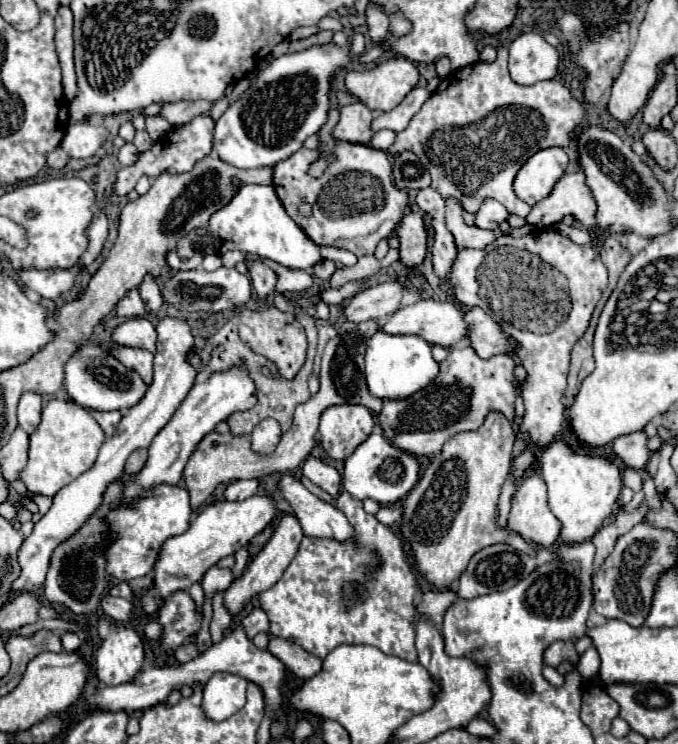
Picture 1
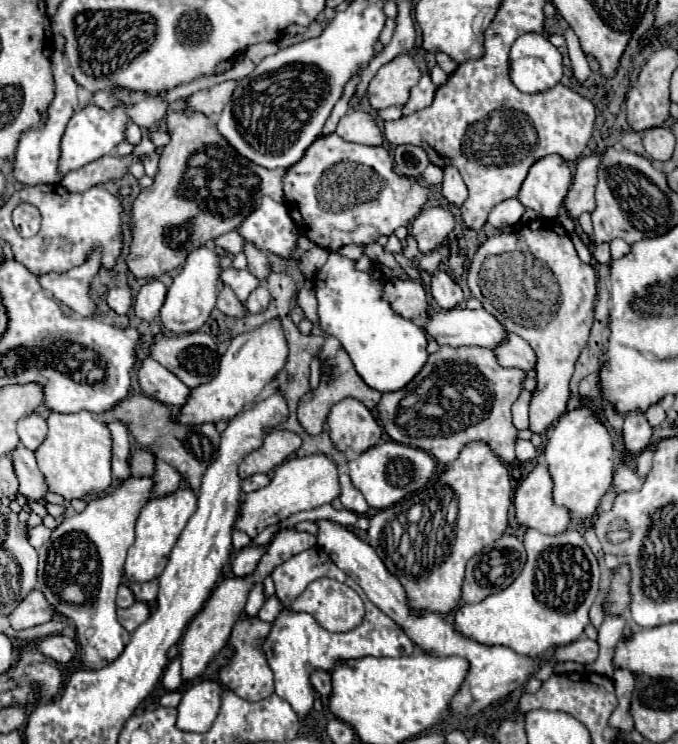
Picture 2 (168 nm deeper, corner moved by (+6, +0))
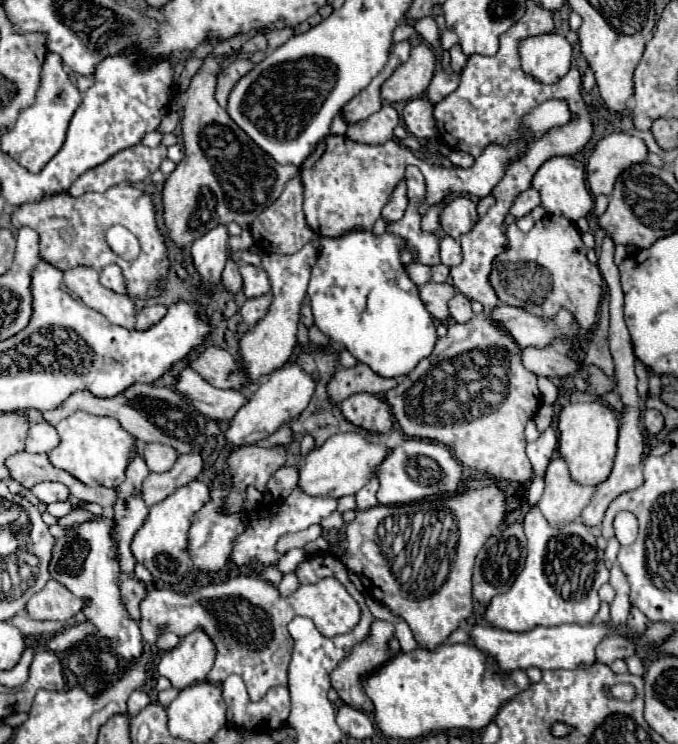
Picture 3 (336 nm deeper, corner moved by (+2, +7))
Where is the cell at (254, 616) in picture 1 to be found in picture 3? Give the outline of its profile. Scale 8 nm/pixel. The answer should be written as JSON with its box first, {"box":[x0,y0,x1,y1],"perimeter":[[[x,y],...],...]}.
{"box":[277,574,299,596],"perimeter":[[[285,574],[283,580],[281,580],[281,584],[277,586],[277,590],[279,590],[281,596],[289,596],[289,594],[293,594],[297,588],[299,588],[299,582],[297,582],[295,574]]]}

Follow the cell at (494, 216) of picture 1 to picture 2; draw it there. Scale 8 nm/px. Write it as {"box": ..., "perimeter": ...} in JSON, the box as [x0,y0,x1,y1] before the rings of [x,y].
{"box":[489,199,525,227],"perimeter":[[[507,199],[507,201],[499,203],[497,207],[493,207],[493,211],[489,213],[489,225],[513,227],[521,221],[523,213],[525,213],[525,207],[521,205],[519,199]]]}

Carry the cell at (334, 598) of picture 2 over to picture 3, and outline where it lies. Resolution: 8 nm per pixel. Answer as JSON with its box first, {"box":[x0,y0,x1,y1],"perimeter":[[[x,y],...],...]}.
{"box":[139,576,361,700],"perimeter":[[[239,576],[239,578],[229,580],[229,582],[217,582],[217,584],[207,584],[207,586],[195,588],[189,594],[179,594],[179,592],[163,590],[163,588],[151,588],[147,592],[145,600],[141,600],[139,628],[141,628],[143,640],[151,646],[157,642],[157,628],[161,624],[165,624],[167,630],[175,632],[177,636],[187,636],[195,628],[203,628],[217,646],[215,666],[209,672],[207,680],[213,682],[213,684],[221,684],[229,674],[239,674],[243,678],[245,686],[247,686],[249,698],[259,700],[261,696],[265,696],[265,692],[269,688],[287,686],[287,666],[289,666],[291,648],[293,648],[291,636],[287,632],[287,624],[295,616],[311,618],[313,624],[317,626],[317,630],[321,630],[323,636],[331,638],[331,636],[351,632],[361,618],[361,608],[337,578],[323,578],[317,584],[299,586],[297,592],[293,592],[293,596],[283,598],[283,596],[279,596],[279,592],[273,584],[269,584],[261,578],[257,578],[257,576]]]}

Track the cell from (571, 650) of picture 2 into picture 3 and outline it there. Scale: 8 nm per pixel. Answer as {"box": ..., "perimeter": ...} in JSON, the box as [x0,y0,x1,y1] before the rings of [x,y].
{"box":[595,636,635,664],"perimeter":[[[607,636],[605,640],[601,640],[601,644],[597,644],[595,652],[599,662],[611,664],[617,658],[627,658],[635,654],[635,644],[623,636]]]}

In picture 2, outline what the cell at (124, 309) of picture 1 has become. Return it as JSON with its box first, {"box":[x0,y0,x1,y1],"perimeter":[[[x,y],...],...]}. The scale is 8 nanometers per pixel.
{"box":[107,287,131,315],"perimeter":[[[113,287],[107,293],[107,305],[117,313],[117,315],[127,315],[131,307],[131,291],[123,287]]]}

